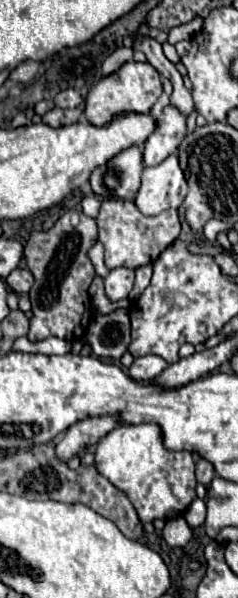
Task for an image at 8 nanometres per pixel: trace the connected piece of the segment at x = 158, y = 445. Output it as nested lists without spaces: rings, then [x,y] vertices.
[[[155,423],[119,425],[107,433],[95,449],[95,467],[133,503],[141,523],[155,519],[175,519],[195,499],[195,463],[191,453],[173,453],[163,447],[161,429]]]

